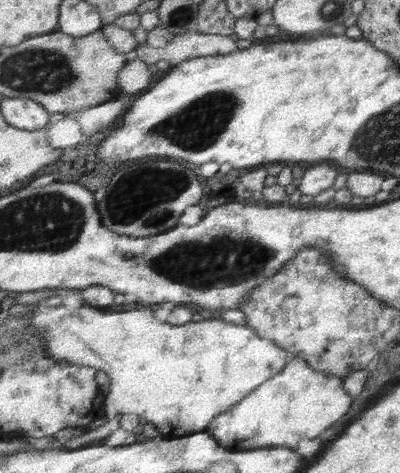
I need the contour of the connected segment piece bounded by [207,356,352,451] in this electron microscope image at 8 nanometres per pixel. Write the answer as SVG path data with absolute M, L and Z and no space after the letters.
M295 357L274 378L244 397L234 408L221 414L207 432L233 451L264 447L296 448L300 440L310 440L322 434L330 424L341 420L350 408L352 398L342 388L342 378L326 375Z

